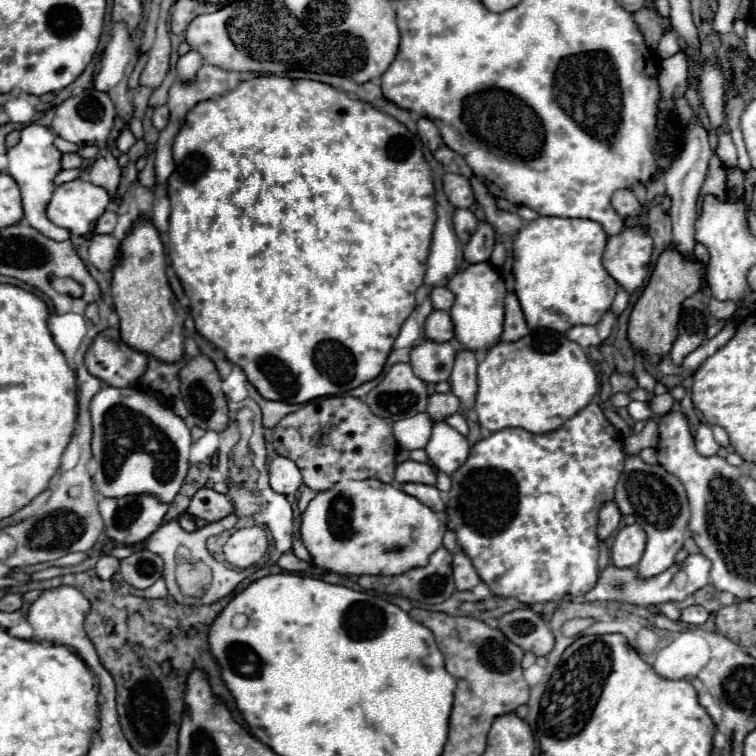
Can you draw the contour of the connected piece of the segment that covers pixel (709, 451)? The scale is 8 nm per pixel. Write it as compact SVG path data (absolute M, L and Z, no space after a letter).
M701 424L701 426L697 428L697 432L695 432L695 446L697 446L697 452L699 452L701 456L713 456L713 454L717 454L717 450L721 448L721 446L715 442L709 424Z

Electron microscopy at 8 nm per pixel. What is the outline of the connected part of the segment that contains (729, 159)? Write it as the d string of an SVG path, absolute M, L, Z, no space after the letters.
M719 126L717 128L717 148L715 148L715 154L719 156L719 160L727 166L727 168L735 168L737 166L737 150L735 150L735 144L731 140L731 136Z

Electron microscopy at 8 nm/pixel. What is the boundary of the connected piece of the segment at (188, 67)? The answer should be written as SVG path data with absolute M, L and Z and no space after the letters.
M189 50L187 54L183 54L177 62L177 74L183 82L191 82L195 72L203 66L203 56L199 56L199 52Z

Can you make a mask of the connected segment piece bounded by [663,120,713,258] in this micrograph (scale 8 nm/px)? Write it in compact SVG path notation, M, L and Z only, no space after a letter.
M689 122L689 132L687 132L687 140L683 144L683 148L679 150L673 166L663 174L665 180L665 192L671 198L671 224L673 224L673 244L675 248L687 256L693 258L693 248L695 248L695 230L693 230L693 222L695 222L695 214L697 214L697 200L699 200L699 192L707 174L707 166L709 160L713 156L713 148L709 144L707 132L695 122Z

